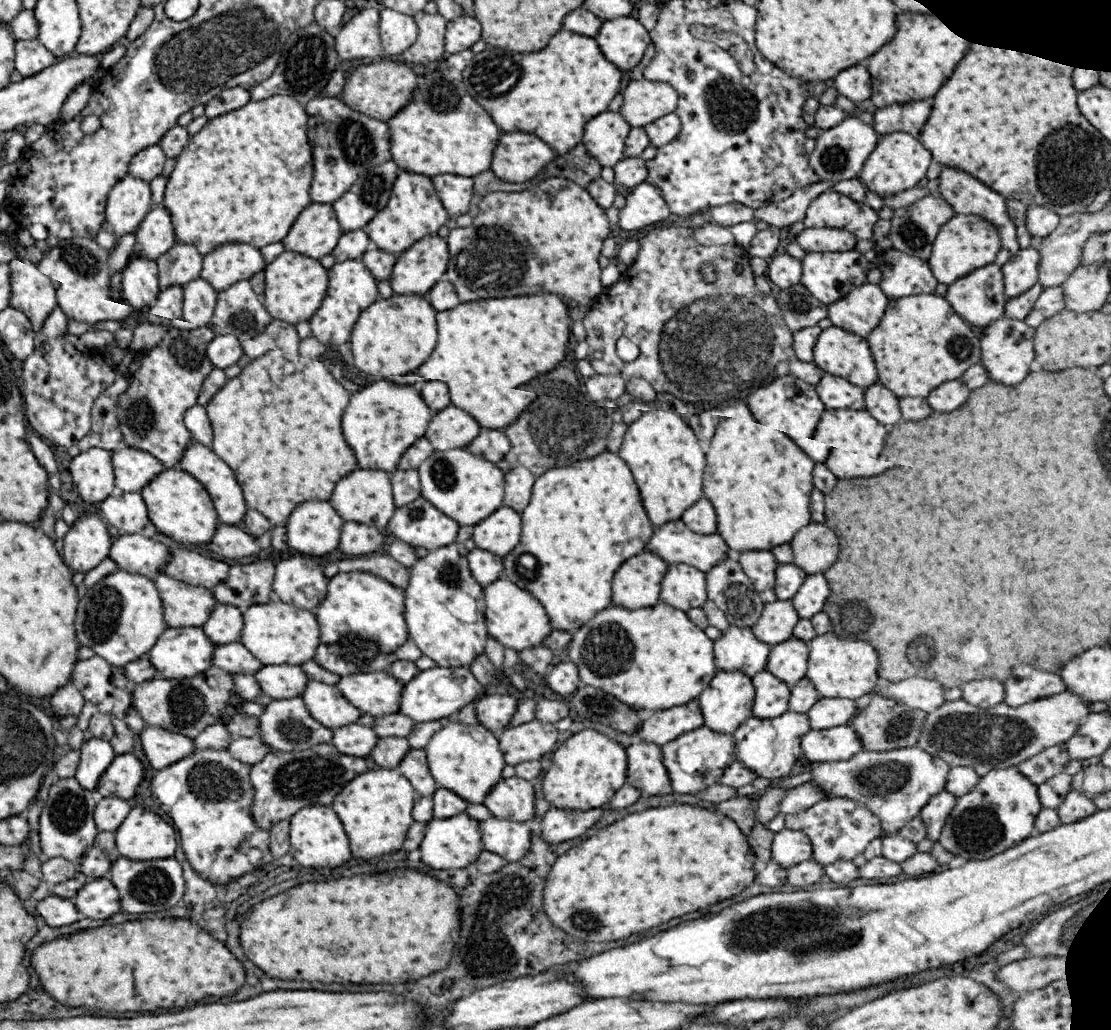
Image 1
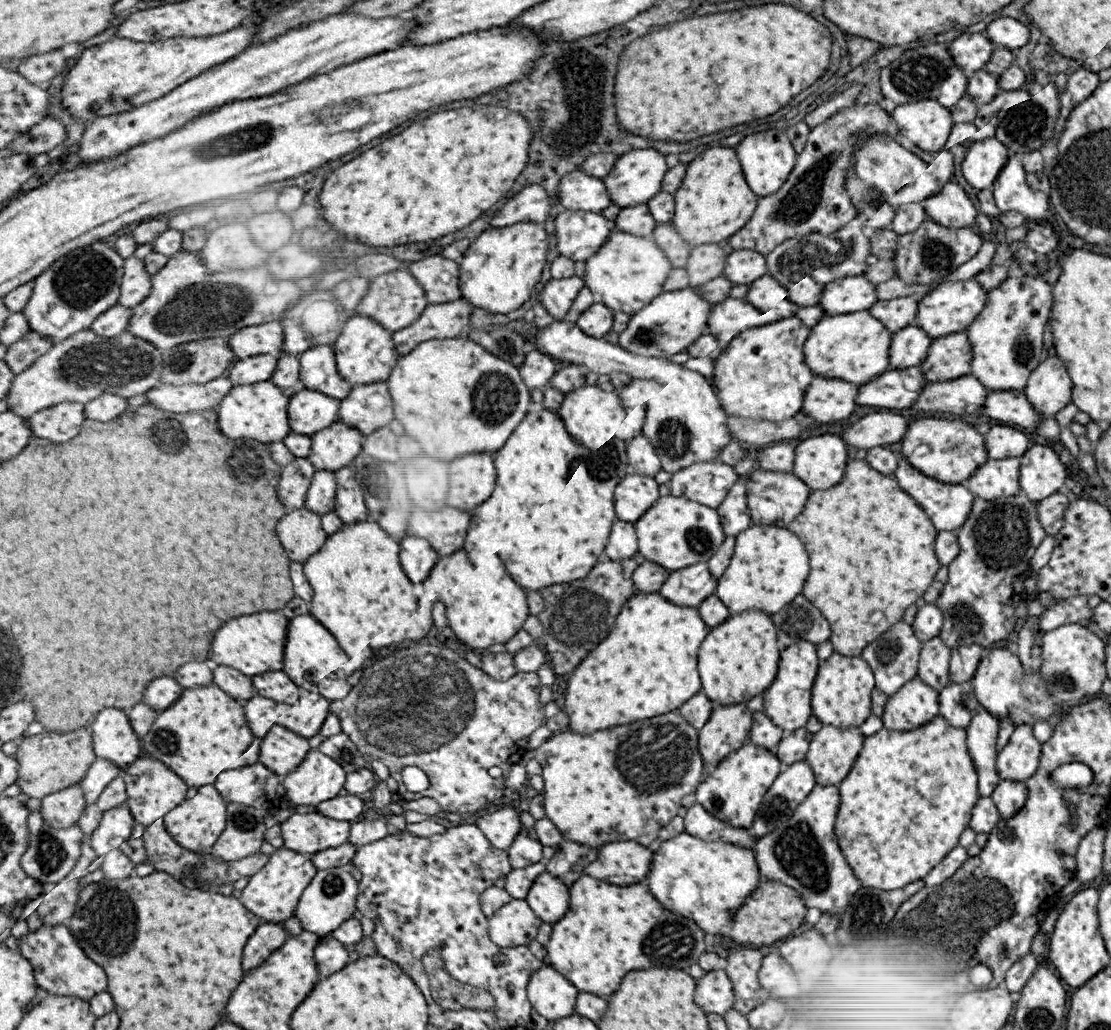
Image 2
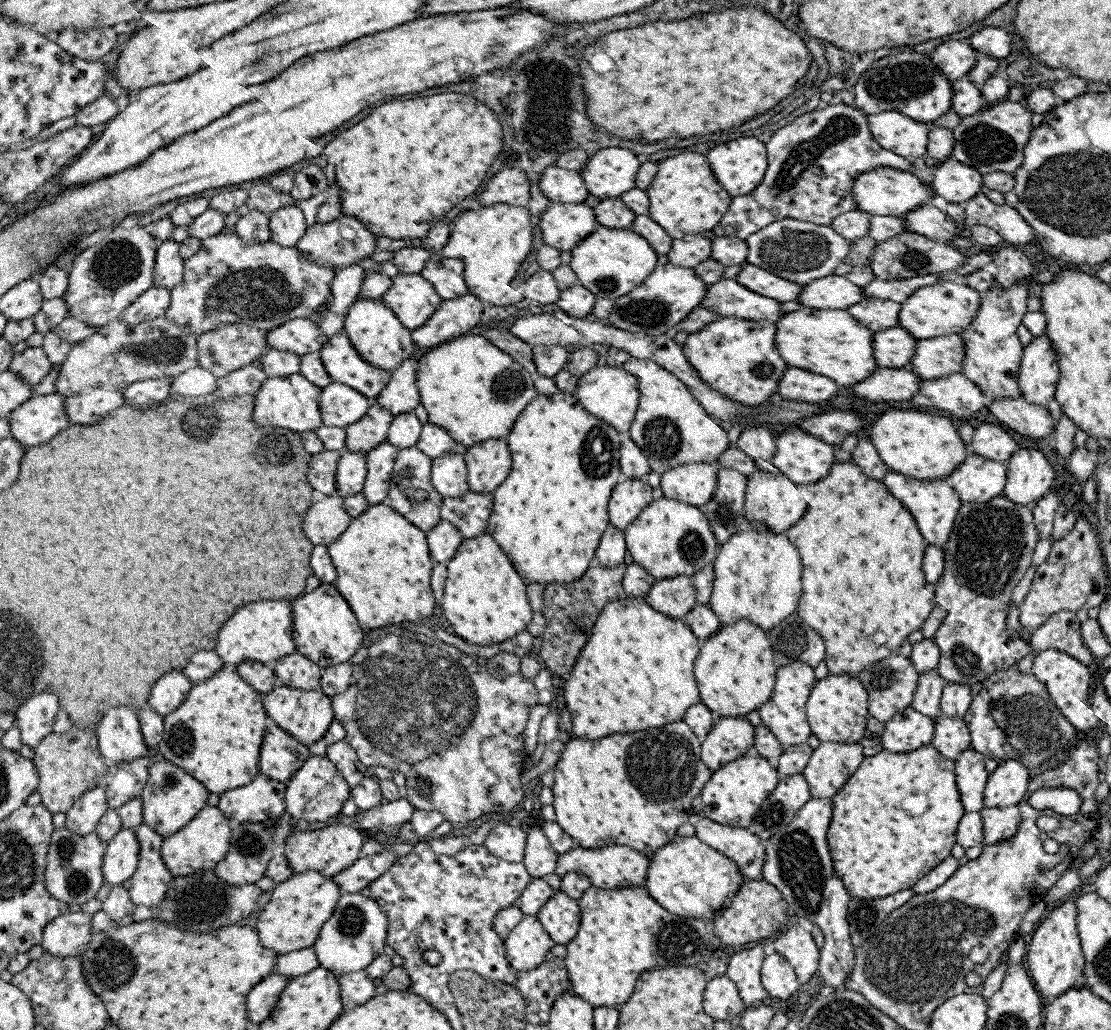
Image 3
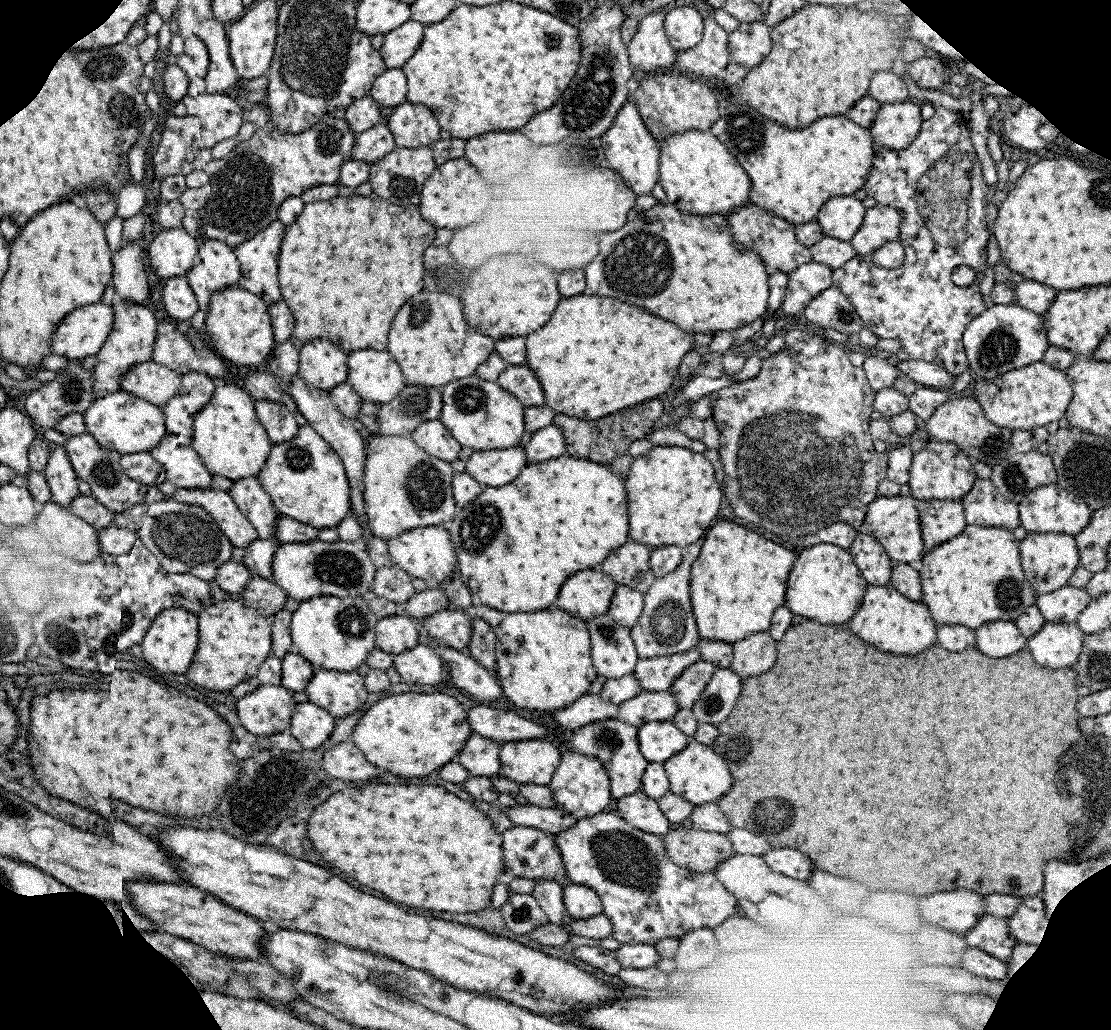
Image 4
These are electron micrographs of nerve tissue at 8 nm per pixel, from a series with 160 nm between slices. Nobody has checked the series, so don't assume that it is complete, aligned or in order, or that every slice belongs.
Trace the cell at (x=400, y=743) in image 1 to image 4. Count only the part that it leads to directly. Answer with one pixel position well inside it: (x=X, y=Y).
(x=268, y=599)

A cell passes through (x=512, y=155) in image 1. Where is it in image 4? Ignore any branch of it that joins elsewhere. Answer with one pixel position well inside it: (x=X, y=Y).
(x=771, y=235)

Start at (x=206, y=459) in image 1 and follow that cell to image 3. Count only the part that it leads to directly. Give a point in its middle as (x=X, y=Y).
(x=935, y=507)

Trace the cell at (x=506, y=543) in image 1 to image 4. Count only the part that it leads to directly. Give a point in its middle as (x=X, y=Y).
(x=490, y=468)

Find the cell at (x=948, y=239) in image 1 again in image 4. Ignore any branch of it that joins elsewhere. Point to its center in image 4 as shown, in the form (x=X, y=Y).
(x=1050, y=506)

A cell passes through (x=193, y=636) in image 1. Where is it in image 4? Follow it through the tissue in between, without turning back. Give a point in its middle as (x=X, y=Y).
(x=124, y=422)

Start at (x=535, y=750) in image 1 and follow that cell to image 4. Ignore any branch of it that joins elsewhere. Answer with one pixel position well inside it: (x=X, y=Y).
(x=421, y=663)

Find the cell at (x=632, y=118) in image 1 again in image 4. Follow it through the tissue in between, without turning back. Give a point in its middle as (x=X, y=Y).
(x=880, y=223)

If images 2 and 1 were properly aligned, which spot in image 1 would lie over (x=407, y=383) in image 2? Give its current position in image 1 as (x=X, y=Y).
(x=690, y=678)

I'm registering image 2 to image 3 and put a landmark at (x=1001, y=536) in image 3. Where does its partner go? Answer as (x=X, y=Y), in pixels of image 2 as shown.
(x=1016, y=526)

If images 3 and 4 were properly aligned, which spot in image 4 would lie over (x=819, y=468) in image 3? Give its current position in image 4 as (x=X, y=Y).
(x=322, y=355)

